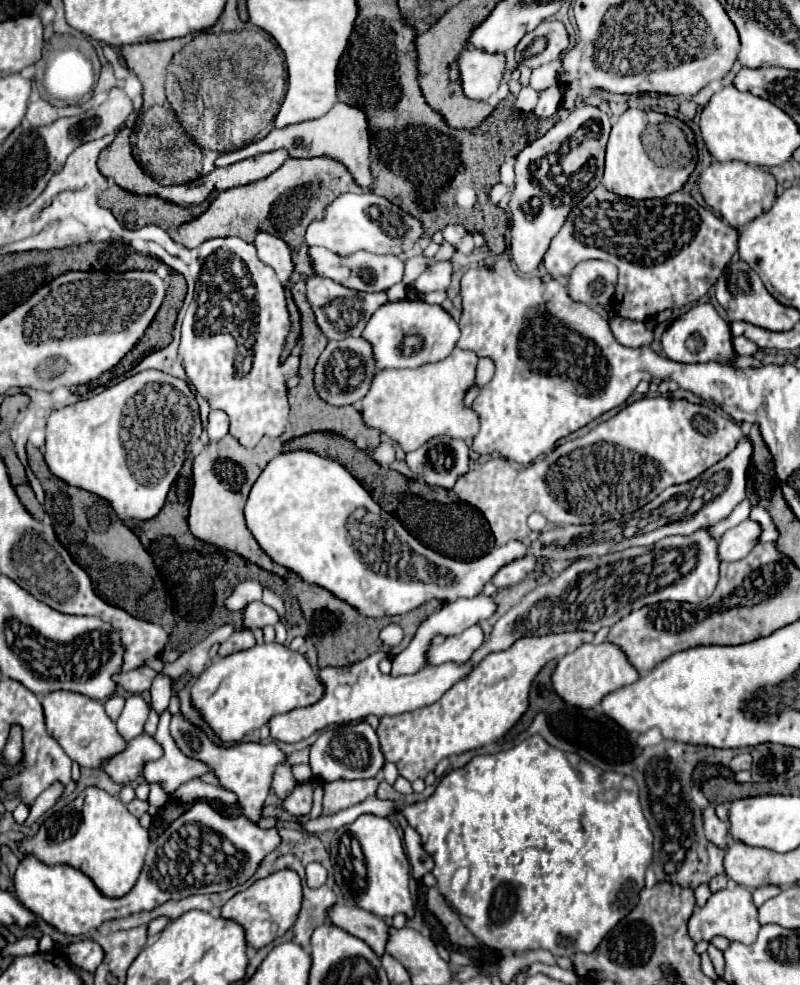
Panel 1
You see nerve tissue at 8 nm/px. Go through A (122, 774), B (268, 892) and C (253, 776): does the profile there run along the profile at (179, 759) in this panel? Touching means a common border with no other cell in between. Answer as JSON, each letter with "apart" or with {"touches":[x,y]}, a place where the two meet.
{"A":{"touches":[153,759]},"B":"apart","C":{"touches":[182,751]}}

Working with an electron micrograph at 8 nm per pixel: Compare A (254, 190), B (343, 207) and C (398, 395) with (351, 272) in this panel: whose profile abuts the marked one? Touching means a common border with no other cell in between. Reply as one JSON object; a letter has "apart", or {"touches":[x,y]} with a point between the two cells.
{"A":{"touches":[309,261]},"B":{"touches":[352,253]},"C":"apart"}

